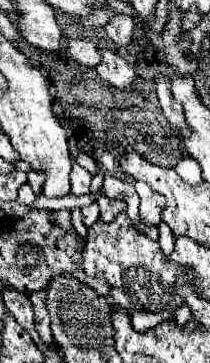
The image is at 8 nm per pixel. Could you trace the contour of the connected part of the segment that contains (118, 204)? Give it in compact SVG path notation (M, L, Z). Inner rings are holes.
M97 196L97 204L101 208L101 222L111 222L117 214L127 212L127 204L123 200L111 200L107 196Z

